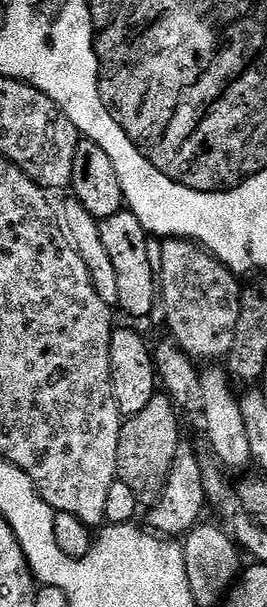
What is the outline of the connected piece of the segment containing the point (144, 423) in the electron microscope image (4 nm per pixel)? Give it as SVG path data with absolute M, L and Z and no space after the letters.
M158 395L138 415L127 418L123 422L118 443L119 480L125 481L139 497L141 502L152 503L159 498L164 489L166 479L170 475L170 467L176 458L178 442L176 442L177 410L167 396Z

